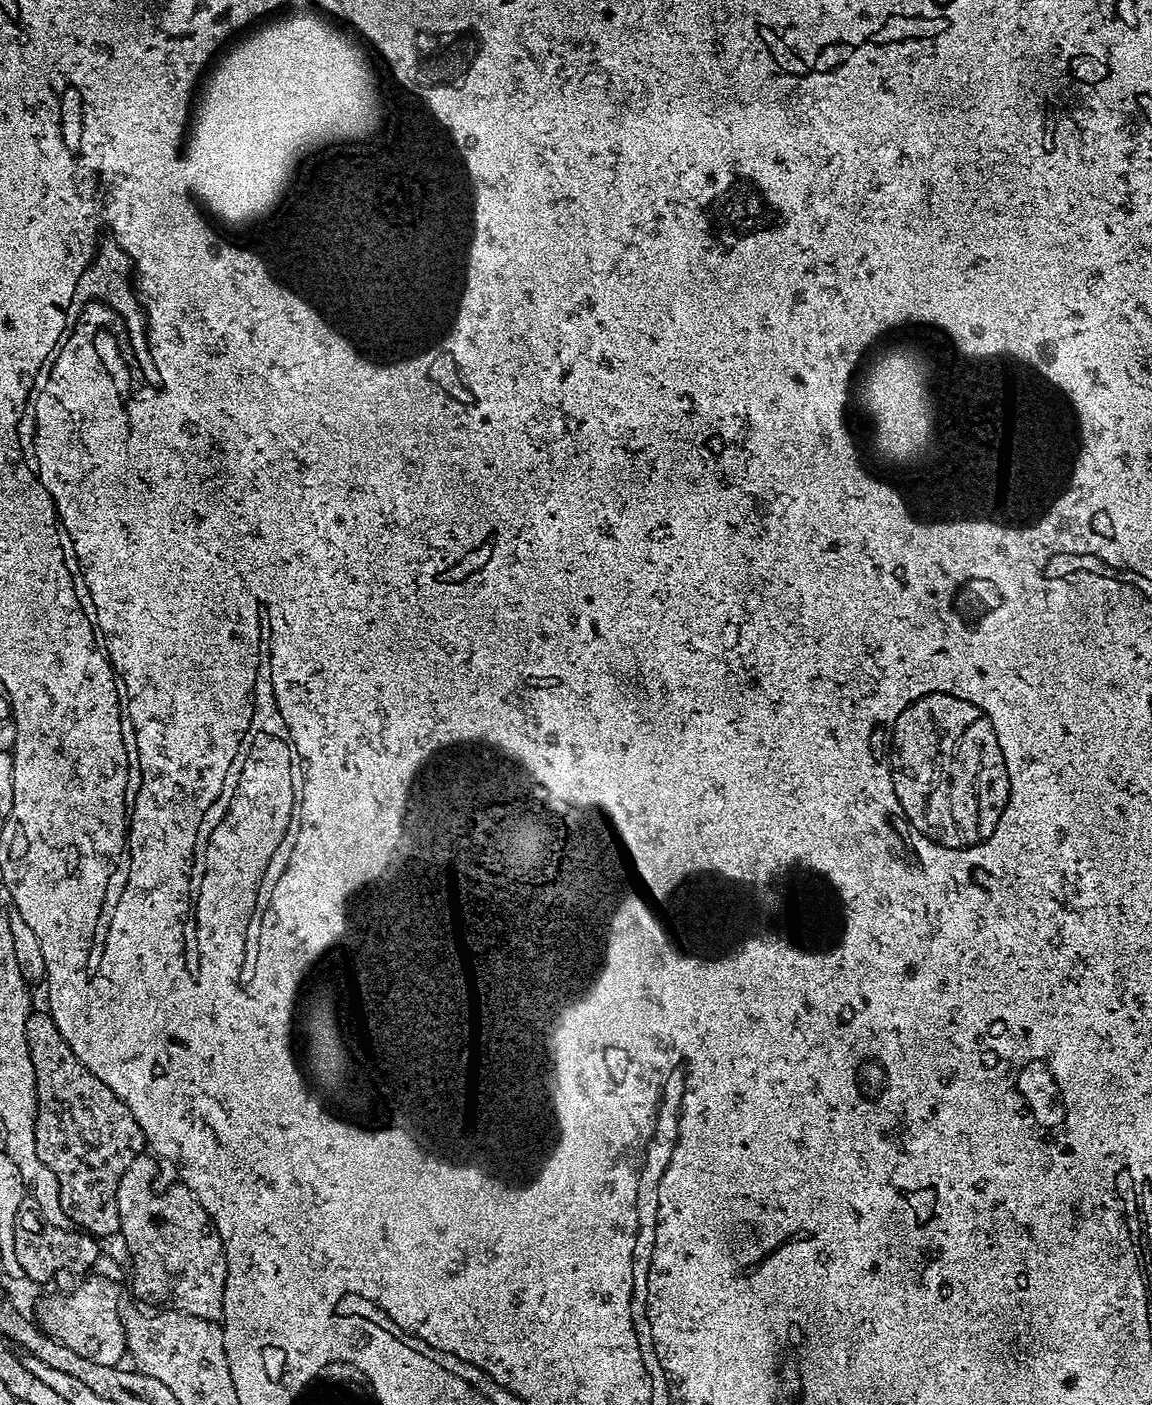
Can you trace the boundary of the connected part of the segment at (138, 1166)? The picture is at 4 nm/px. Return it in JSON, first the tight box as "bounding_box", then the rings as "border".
{"bounding_box":[118,1156,226,1321],"border":[[[136,1156],[134,1162],[130,1162],[130,1166],[127,1167],[126,1174],[122,1174],[123,1183],[120,1185],[118,1194],[118,1209],[120,1213],[123,1213],[122,1234],[124,1235],[124,1239],[122,1243],[129,1247],[130,1268],[132,1268],[132,1288],[141,1296],[141,1298],[139,1297],[141,1301],[153,1300],[156,1303],[153,1305],[156,1306],[171,1306],[173,1309],[183,1310],[203,1320],[219,1321],[224,1314],[222,1310],[222,1298],[226,1290],[226,1254],[221,1249],[221,1240],[217,1239],[214,1231],[210,1231],[208,1220],[205,1218],[200,1205],[196,1203],[196,1200],[193,1200],[193,1195],[190,1190],[185,1191],[179,1187],[167,1187],[166,1189],[157,1187],[154,1178],[157,1177],[158,1170],[159,1166],[155,1162]]]}

